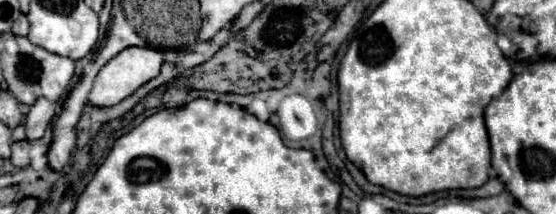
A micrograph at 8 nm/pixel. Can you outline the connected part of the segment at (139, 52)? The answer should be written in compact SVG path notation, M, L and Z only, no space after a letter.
M127 47L119 55L115 55L95 77L95 83L89 93L89 103L95 107L113 107L131 93L135 93L139 87L143 87L147 81L159 75L163 65L163 53L151 47Z

